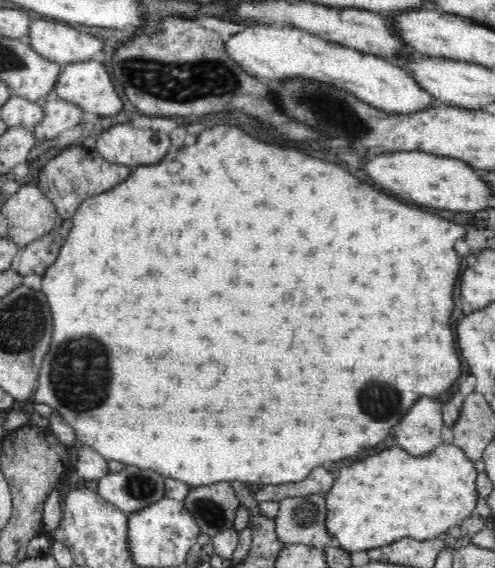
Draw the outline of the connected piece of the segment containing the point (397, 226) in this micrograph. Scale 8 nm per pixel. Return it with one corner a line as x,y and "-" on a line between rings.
214,126
210,130
204,130
198,136
198,142
194,146
186,146
178,150
176,154
168,154
162,162
154,166
141,166
132,168
128,178
124,178
110,190
100,194
87,196
84,202
76,208
72,218
73,226
68,236
60,247
58,256
52,266
46,269
41,282
41,291
46,295
48,306
54,316
54,338
50,352
46,354
42,362
36,390
33,399
42,404
48,404
53,410
68,422
74,429
75,438
83,442
84,446
92,447
92,450
103,456
107,461
116,461
124,466
134,466
142,470
154,470
159,472
165,478
181,480
190,487
210,486
216,482
242,482
254,487
261,485
284,485
287,483
298,482
308,478
308,470
314,470
316,466
322,466
324,462
336,462
342,458
352,458
364,448
372,448
380,444
382,438
388,438
390,428
396,426
396,422
408,412
408,408
420,398
420,396
436,396
450,390
450,386
456,382
460,376
460,358
456,356
456,342
454,342
454,332
452,332
452,292
454,284
460,274
460,258
454,252
454,242
460,240
466,230
460,224
448,222
440,216
428,214
424,210
412,208
409,204
402,204
362,182
358,182
352,174
342,170
336,164
322,162
312,156
304,156
296,150
284,150
266,142
260,142
246,132
238,130
236,126

